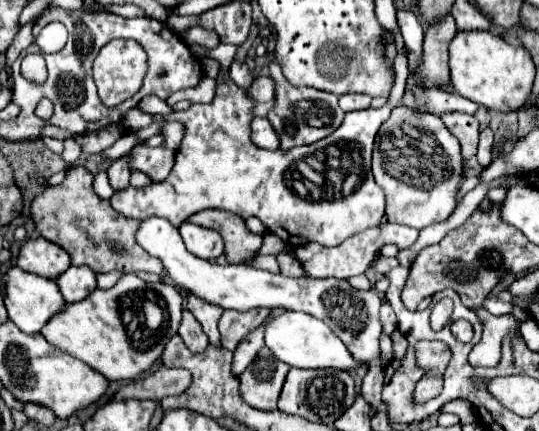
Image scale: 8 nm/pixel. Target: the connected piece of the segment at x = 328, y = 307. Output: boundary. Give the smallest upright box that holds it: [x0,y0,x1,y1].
[136,217,382,363]

